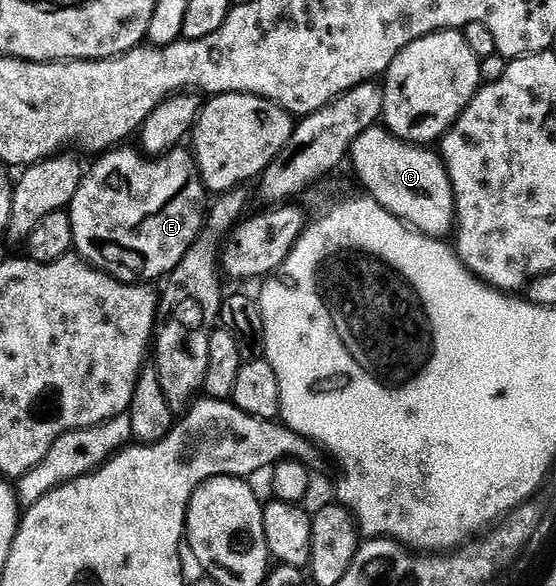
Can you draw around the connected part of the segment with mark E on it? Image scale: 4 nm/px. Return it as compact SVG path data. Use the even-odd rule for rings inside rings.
M118 146L101 153L94 165L83 175L68 211L74 235L73 251L87 264L125 284L161 281L188 254L192 242L202 232L208 209L206 184L198 172L193 151L173 147L161 156L151 158L137 147Z

